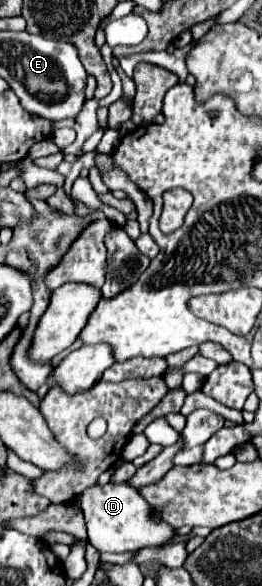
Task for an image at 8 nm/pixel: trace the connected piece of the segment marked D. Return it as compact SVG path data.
M127 482L91 486L79 494L83 506L89 542L99 552L135 552L145 546L163 546L177 536L177 530L163 520L155 518L153 508L139 496L139 492Z

